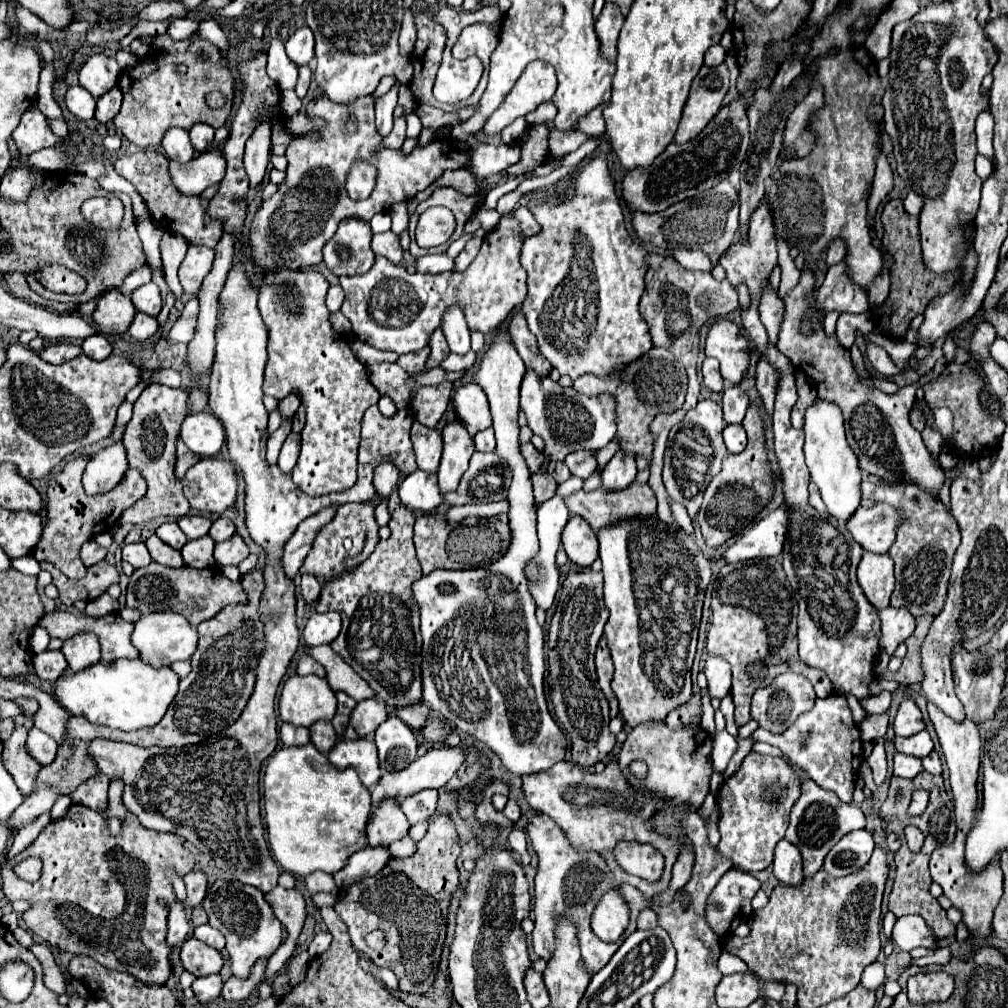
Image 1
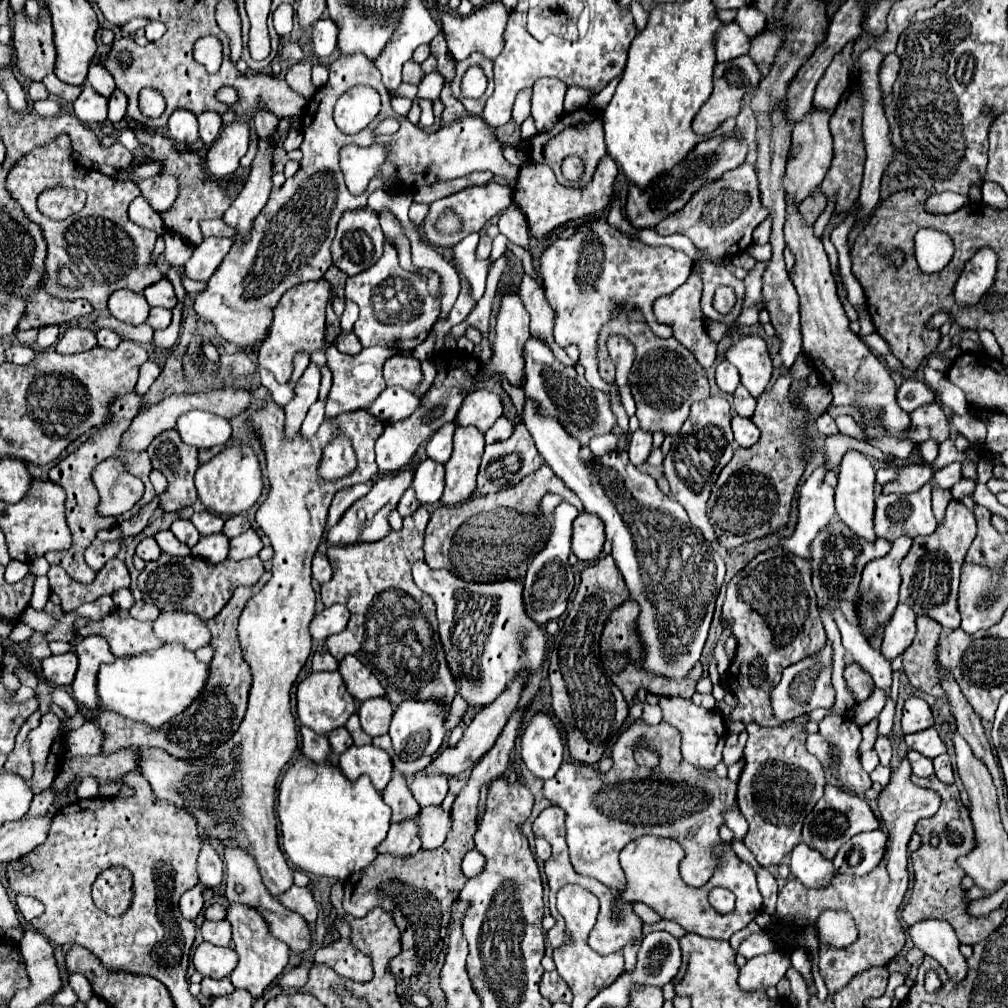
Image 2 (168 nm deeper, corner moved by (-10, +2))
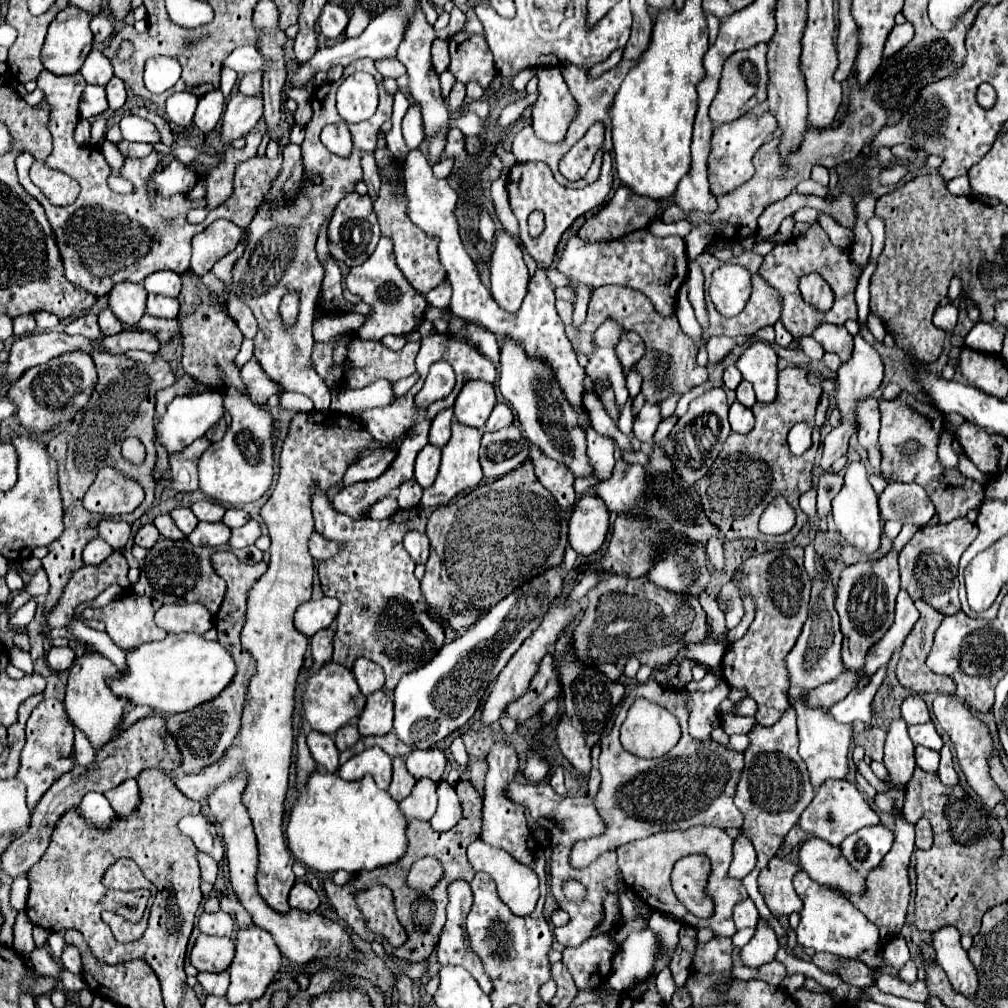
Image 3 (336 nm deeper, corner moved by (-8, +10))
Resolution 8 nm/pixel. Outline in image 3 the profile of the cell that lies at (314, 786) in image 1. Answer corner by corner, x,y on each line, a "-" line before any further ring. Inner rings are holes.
313,770
307,778
307,784
299,790
299,798
293,804
287,818
287,846
295,860
313,868
317,872
359,872
373,870
377,866
385,866
393,860
399,860
405,852
405,818
399,812
397,802
381,788
377,788
375,780
365,776
357,782
347,782
337,774
329,774
325,770

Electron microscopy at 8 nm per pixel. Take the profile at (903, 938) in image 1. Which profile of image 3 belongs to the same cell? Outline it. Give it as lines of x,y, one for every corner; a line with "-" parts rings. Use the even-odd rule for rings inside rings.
943,926
933,932
931,946
935,950
935,960
945,970
951,986
965,996
973,996
977,990
977,972
967,960
967,952
961,948
957,928

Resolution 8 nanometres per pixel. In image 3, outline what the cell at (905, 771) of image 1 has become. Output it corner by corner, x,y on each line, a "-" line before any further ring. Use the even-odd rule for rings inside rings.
915,746
915,760
917,760
917,766
921,770
925,770
925,772
937,772
939,752
929,750
925,746

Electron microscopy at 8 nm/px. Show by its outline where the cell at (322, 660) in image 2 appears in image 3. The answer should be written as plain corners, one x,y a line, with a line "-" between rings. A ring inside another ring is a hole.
325,628
325,630
317,632
311,638
311,654
313,654
315,664
321,666
321,664
331,660
331,654
333,654
333,634
335,634
335,628

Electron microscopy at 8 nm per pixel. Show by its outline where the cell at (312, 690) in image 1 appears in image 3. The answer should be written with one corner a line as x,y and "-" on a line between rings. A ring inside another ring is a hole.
327,662
321,668
313,670
311,676
307,678
303,690
303,718
313,730
333,736
341,726
357,718
363,712
363,706
365,706
365,696
357,688
353,672
347,666

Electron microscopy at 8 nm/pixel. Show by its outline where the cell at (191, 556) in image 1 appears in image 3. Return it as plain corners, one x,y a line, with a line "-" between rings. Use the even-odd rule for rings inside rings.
215,522
215,524
199,524
193,534
189,534
189,542
197,544
197,546
225,546
229,542
231,530
225,528
223,522

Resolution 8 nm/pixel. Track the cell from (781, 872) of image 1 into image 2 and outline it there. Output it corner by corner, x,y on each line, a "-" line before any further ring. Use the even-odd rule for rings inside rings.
799,844
791,852
791,872
807,888
823,888
835,876
831,860
823,858
819,852
815,852
813,848
809,848
807,844

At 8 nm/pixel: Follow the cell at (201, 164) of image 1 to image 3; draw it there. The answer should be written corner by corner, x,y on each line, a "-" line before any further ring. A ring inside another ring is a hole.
241,94
231,96
221,120
221,142
229,146
231,142
249,134
249,130
259,122
261,114
263,114
261,100
253,100
251,96

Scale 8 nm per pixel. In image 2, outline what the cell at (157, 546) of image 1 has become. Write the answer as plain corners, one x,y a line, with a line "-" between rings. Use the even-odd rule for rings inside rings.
161,530
161,532
157,532
157,534
155,534
155,540
157,540
157,544
161,546
161,550
167,552
167,554
171,554
171,556
189,556
189,548
187,548
183,542
179,542
179,540
173,536
171,530

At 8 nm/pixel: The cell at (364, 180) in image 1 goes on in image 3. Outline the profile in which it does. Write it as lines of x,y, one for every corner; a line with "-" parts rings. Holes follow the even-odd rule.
339,122
339,124
329,124
323,128
321,132
321,142
337,156
343,156
347,158
351,154
351,132
347,128
345,122

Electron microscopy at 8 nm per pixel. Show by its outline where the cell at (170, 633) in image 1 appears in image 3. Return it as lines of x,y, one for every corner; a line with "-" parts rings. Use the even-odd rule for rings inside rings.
163,604
155,612
155,624
165,632
205,634
213,628
213,616
201,604

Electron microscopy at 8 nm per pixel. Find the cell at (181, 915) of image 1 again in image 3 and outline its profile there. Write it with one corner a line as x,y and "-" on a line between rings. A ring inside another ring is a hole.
203,852
197,854
197,860
199,860
199,866
201,866
201,880
215,884
215,878
217,878
217,862
211,856
205,856

